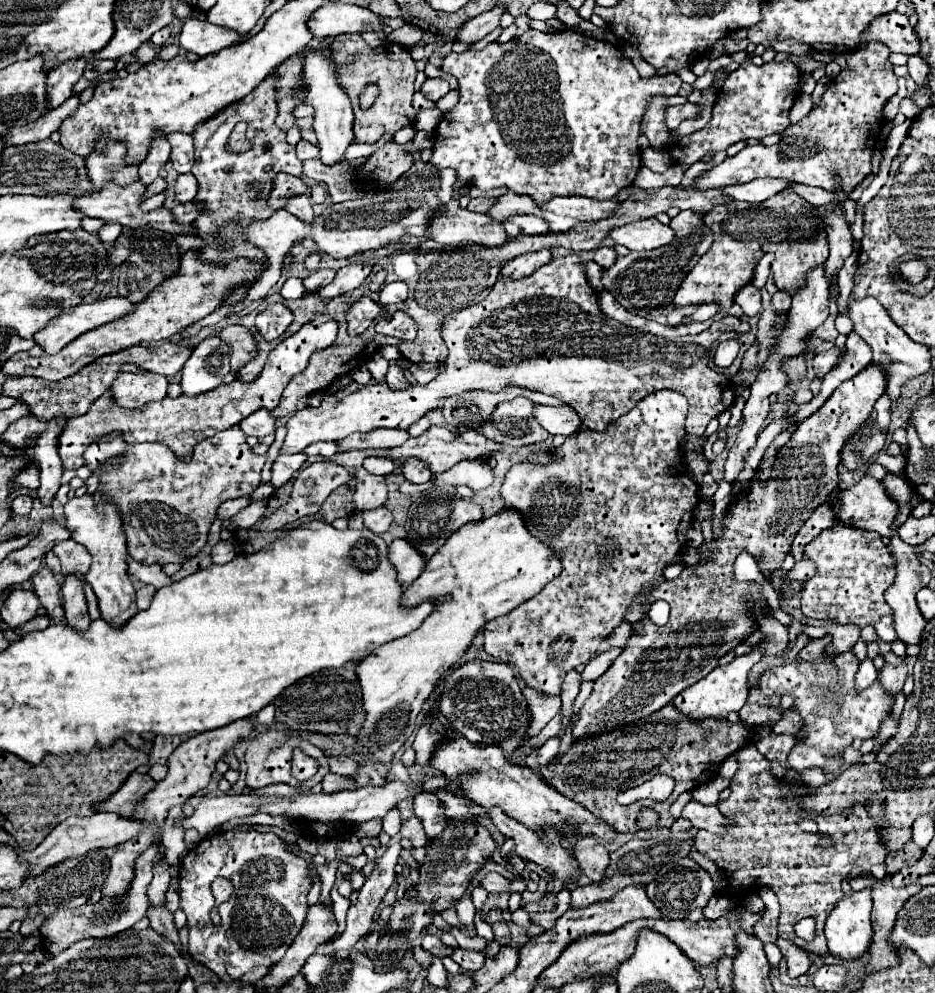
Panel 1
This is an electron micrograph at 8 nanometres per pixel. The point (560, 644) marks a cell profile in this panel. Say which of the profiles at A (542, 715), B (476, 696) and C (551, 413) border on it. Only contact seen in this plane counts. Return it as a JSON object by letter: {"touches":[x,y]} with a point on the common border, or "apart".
{"A":{"touches":[541,691]},"B":{"touches":[514,669]},"C":{"touches":[574,432]}}

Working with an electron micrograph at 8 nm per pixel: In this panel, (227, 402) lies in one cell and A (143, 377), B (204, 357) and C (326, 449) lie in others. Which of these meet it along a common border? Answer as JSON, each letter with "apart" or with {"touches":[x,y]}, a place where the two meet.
{"A":{"touches":[136,407]},"B":{"touches":[201,394]},"C":"apart"}

